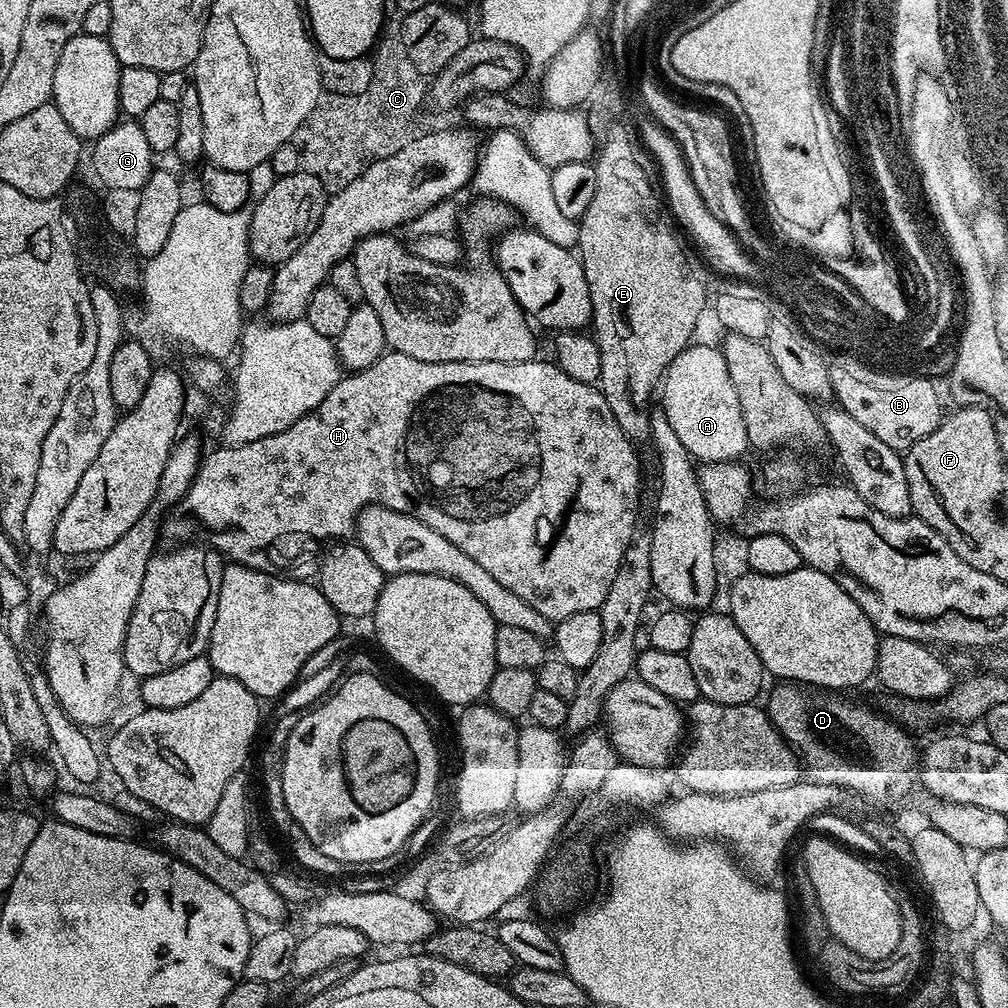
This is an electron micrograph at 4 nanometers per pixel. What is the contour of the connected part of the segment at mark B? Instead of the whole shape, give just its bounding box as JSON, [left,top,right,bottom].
[828,356,940,450]

